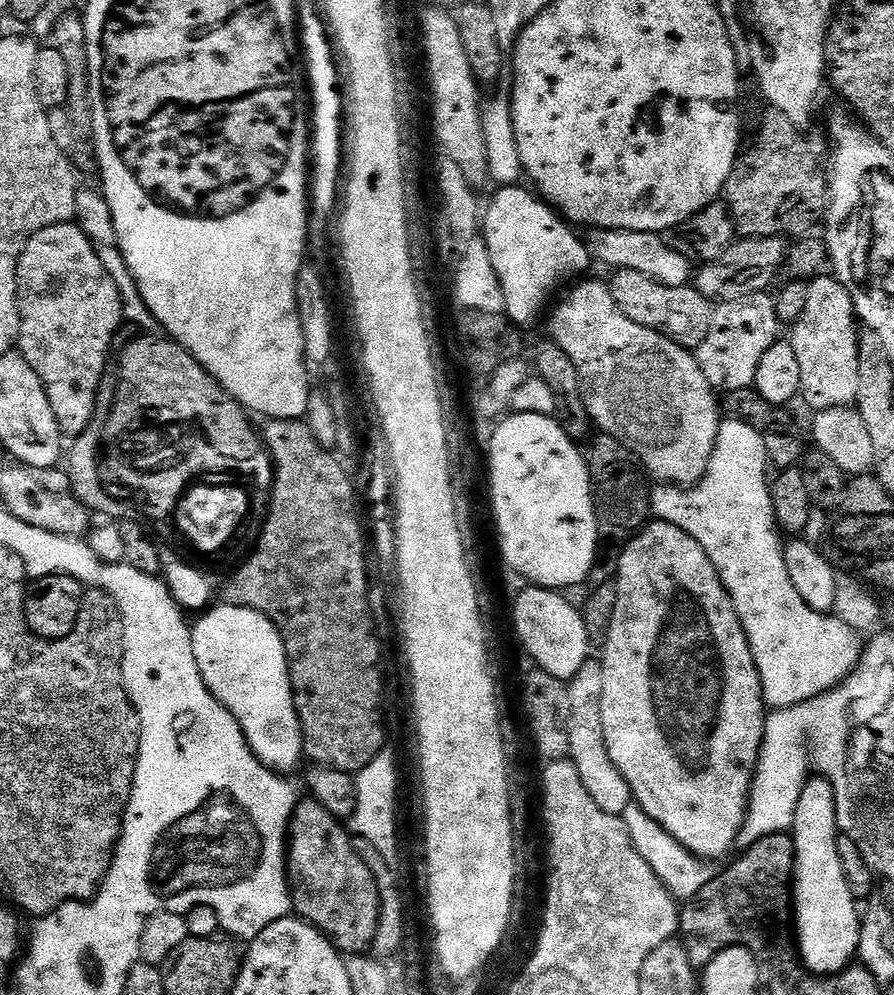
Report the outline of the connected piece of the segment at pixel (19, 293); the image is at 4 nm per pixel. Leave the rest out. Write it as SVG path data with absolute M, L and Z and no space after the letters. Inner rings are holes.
M69 222L66 224L55 224L49 228L38 230L26 242L26 250L20 256L18 262L18 274L16 275L16 301L20 311L20 338L18 341L18 351L21 356L30 362L30 370L38 374L42 386L46 390L46 398L50 398L50 406L54 406L54 418L58 418L58 426L65 437L74 438L86 430L86 426L96 415L96 399L102 378L106 374L104 368L108 364L108 356L112 352L112 339L116 337L116 331L125 323L123 298L120 296L119 287L115 284L109 270L102 264L102 260L97 252L97 245L92 243L92 239L80 228L79 224Z

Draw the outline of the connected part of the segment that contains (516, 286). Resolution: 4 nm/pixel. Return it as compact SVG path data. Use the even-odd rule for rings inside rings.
M500 186L495 190L482 216L482 243L488 247L502 286L504 312L517 328L527 330L539 322L540 311L549 307L548 299L555 288L585 275L590 249L576 237L577 229L535 191L527 192L524 186Z

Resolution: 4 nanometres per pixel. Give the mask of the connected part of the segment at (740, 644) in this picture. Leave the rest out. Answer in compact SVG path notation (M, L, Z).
M656 520L627 541L622 551L624 553L618 559L614 577L618 602L614 606L608 640L602 645L602 730L606 738L606 750L614 766L618 766L618 770L631 786L635 803L640 805L643 812L650 814L650 818L661 824L669 836L673 836L695 856L708 862L720 860L732 847L737 847L740 832L744 829L748 804L752 798L752 780L756 777L756 764L760 761L760 747L764 742L766 705L752 647L714 562L710 562L706 550L702 550L702 546L698 546L698 542L694 542L694 538L686 534L686 530L668 524L665 520Z

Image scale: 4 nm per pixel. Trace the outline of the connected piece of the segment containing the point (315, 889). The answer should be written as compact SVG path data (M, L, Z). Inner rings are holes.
M311 798L301 799L292 812L288 829L288 882L292 893L292 912L331 940L342 954L364 954L375 941L380 925L380 891L370 874L370 866L362 862L349 829L322 802Z

